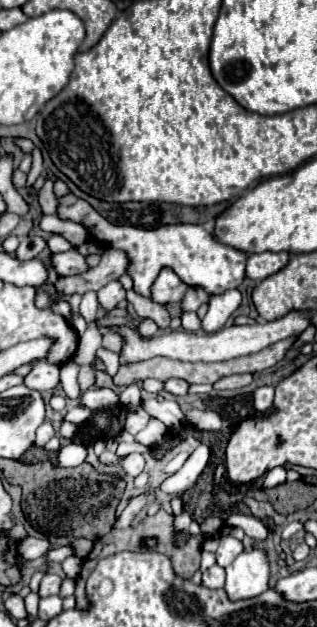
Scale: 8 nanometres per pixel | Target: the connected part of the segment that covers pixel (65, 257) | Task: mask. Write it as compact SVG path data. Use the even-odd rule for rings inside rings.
M76 249L66 251L66 253L54 253L52 255L52 267L56 269L58 275L80 275L88 271L86 257L82 257Z

